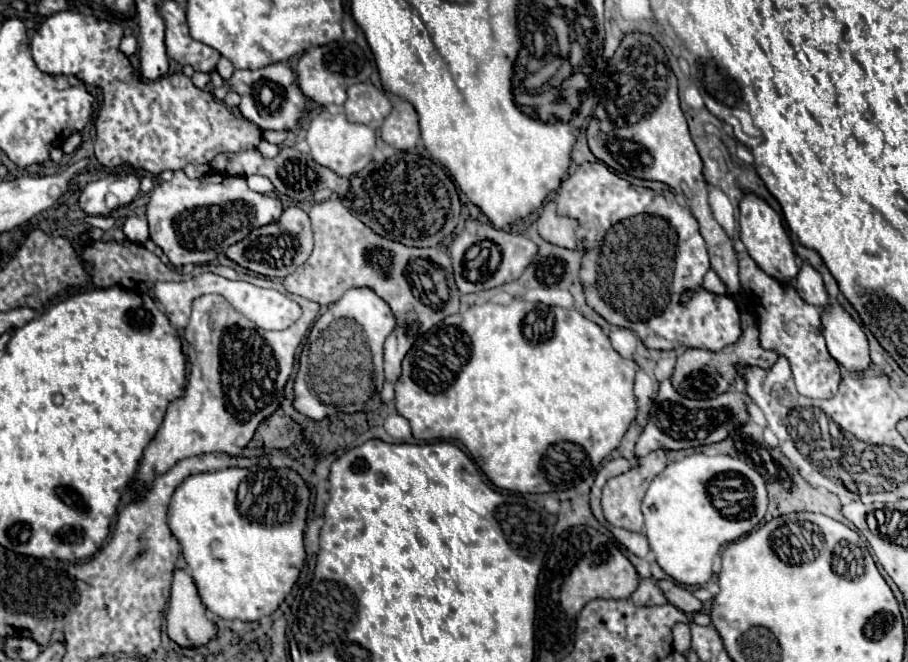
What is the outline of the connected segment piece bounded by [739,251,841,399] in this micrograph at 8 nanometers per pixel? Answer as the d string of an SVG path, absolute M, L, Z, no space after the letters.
M747 251L739 253L739 279L743 291L747 291L747 299L759 323L759 345L769 351L777 351L791 361L797 391L805 397L827 399L835 395L841 375L839 363L831 359L827 345L823 343L823 331L819 331L819 315L821 311L809 303L805 303L793 287L781 289L779 281L765 275L757 263L747 255Z

